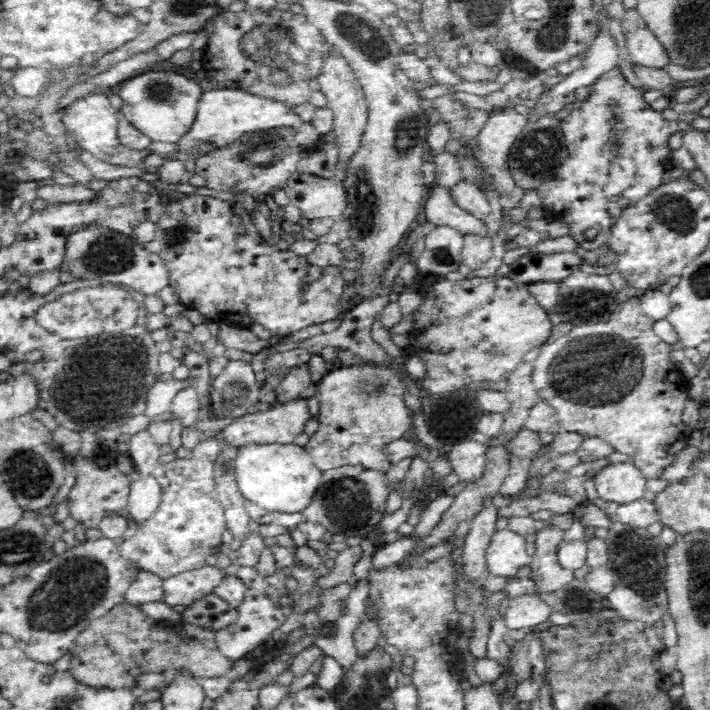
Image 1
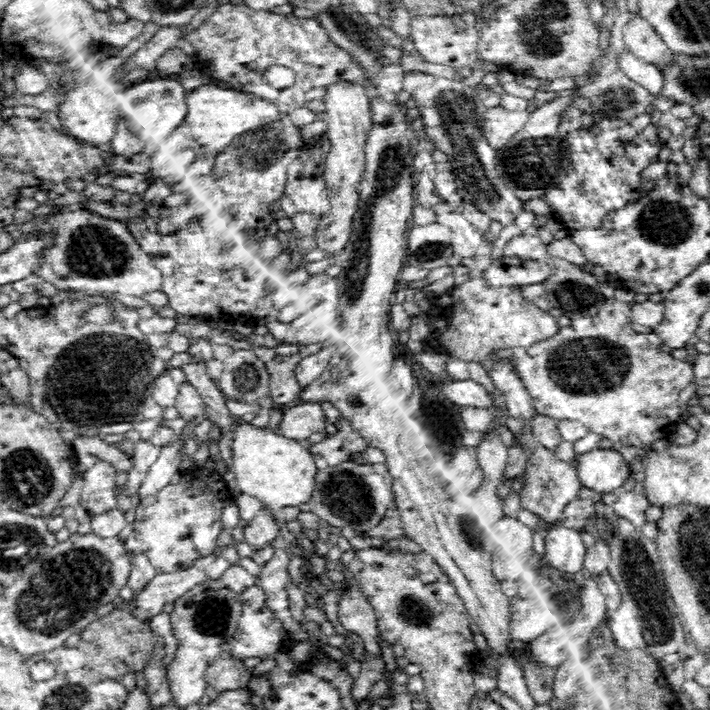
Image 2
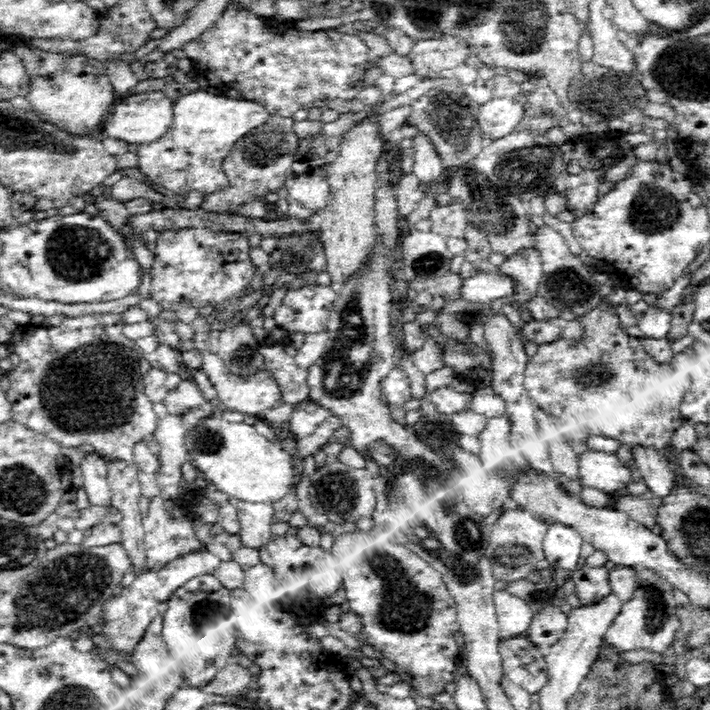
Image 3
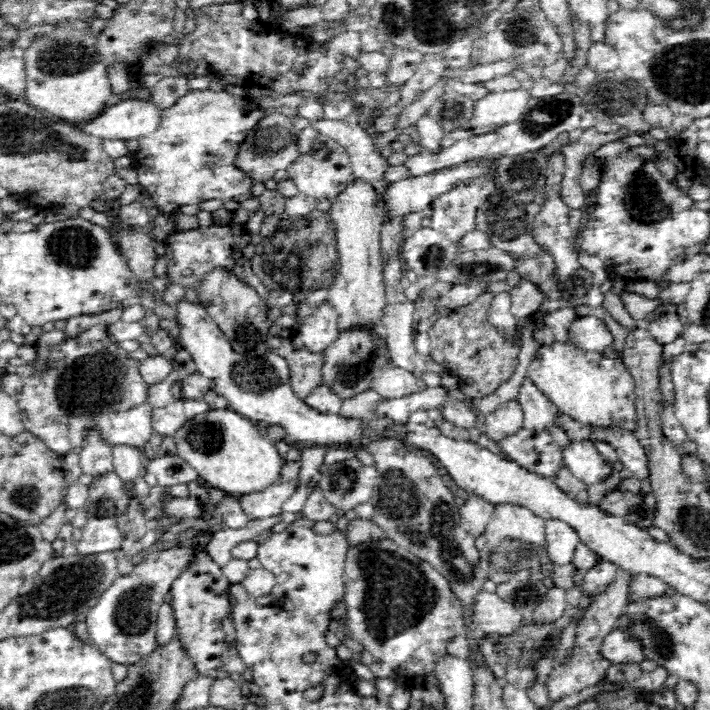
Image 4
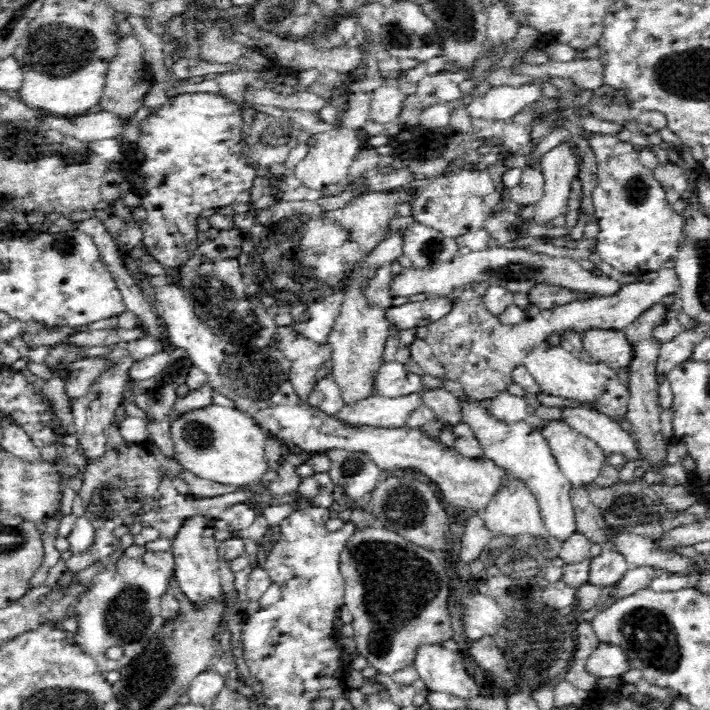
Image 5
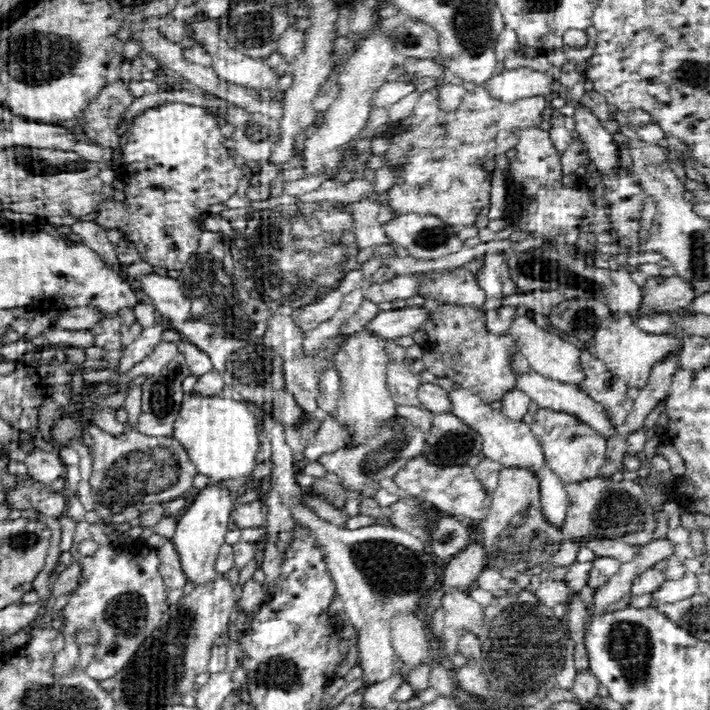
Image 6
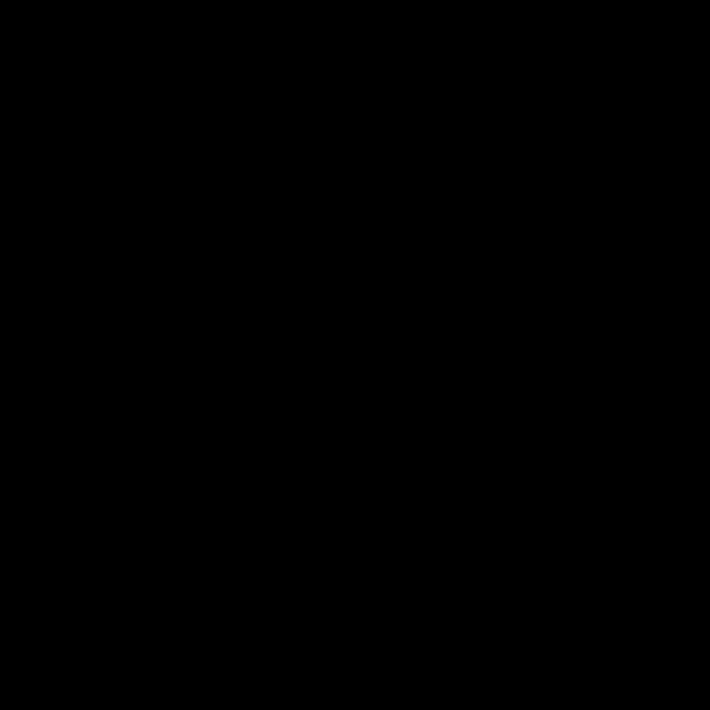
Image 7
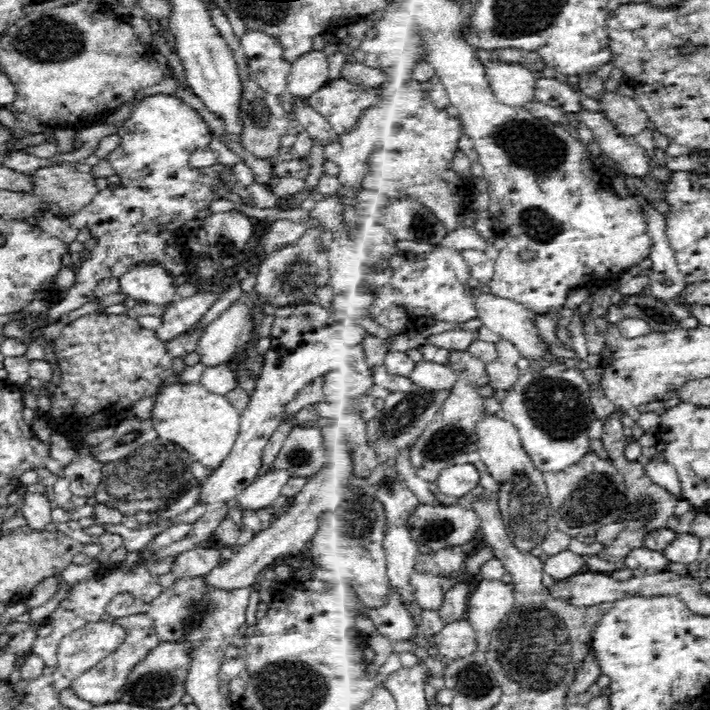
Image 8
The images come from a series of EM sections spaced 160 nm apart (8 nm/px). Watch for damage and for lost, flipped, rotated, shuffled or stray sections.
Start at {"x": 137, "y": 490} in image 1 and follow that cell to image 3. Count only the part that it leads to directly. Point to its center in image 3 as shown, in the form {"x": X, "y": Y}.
{"x": 171, "y": 432}

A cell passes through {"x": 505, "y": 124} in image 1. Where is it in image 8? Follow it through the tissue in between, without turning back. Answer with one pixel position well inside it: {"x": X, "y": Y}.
{"x": 513, "y": 84}

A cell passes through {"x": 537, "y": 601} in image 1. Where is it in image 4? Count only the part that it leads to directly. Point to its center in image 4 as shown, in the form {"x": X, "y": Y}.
{"x": 493, "y": 616}

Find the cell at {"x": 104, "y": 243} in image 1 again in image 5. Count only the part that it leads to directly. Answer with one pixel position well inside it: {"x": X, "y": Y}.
{"x": 54, "y": 279}

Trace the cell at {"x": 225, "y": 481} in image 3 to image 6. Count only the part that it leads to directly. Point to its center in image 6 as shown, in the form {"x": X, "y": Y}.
{"x": 221, "y": 435}

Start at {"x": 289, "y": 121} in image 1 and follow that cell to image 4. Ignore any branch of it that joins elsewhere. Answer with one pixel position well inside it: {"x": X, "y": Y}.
{"x": 190, "y": 158}

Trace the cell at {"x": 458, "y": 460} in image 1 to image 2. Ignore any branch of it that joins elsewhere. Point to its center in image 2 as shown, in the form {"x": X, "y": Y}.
{"x": 464, "y": 476}

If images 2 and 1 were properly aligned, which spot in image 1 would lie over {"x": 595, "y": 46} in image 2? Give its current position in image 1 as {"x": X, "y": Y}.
{"x": 590, "y": 38}

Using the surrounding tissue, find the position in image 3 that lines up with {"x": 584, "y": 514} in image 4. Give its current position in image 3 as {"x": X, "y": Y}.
{"x": 588, "y": 512}

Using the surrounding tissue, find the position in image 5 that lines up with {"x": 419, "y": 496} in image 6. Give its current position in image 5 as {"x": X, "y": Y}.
{"x": 410, "y": 490}

